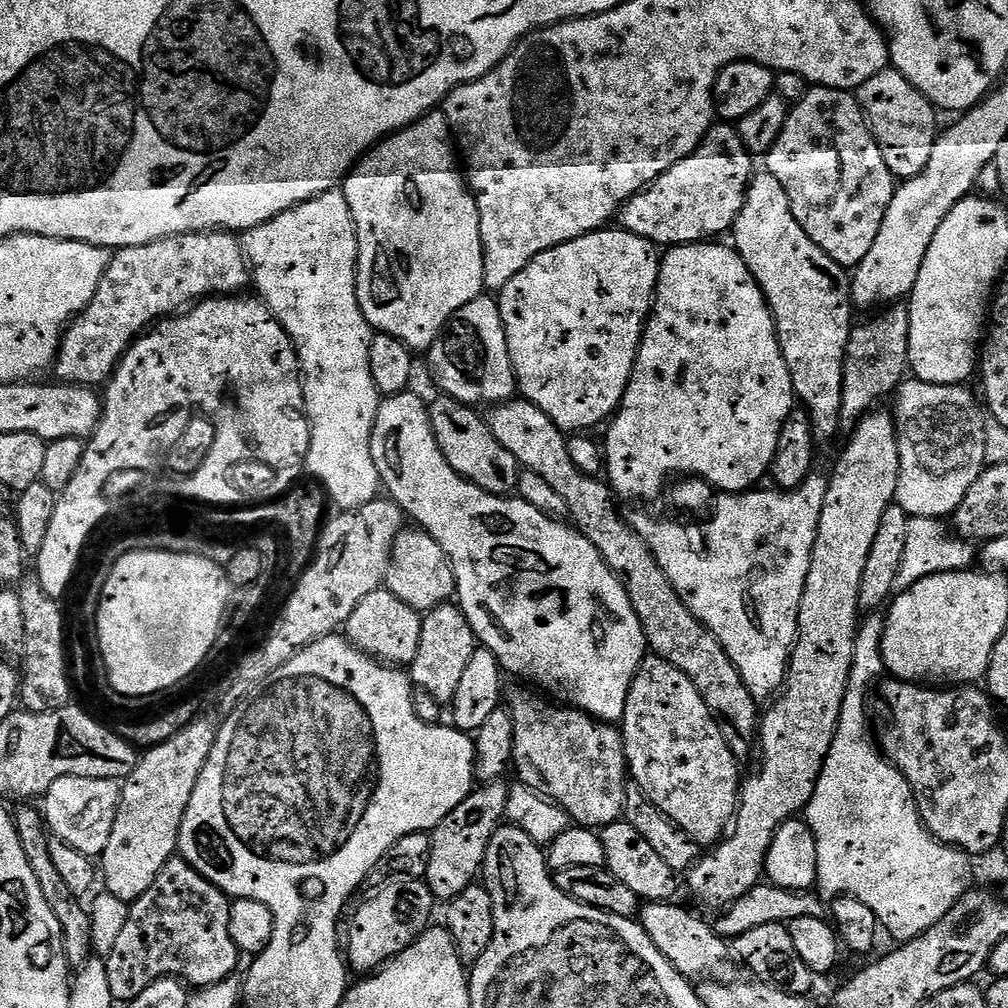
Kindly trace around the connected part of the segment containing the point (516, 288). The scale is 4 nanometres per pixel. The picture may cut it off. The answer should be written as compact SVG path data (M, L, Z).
M608 226L538 254L498 294L519 391L565 434L587 433L595 424L603 425L620 407L656 295L660 260L652 252L653 245L647 240L619 226Z

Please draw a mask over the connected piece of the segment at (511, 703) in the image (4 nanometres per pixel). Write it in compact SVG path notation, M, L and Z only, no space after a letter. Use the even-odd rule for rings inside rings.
M524 688L506 696L508 713L514 718L515 779L543 800L557 804L573 825L599 830L617 823L624 815L630 787L623 731L615 723L597 720L578 708L557 706Z

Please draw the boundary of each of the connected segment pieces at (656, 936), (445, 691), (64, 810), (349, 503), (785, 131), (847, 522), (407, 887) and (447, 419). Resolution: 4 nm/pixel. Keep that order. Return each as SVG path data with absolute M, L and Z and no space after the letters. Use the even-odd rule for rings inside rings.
M648 902L641 907L638 913L638 923L644 927L644 933L648 935L650 942L654 942L654 946L658 946L658 950L668 959L670 966L674 966L674 970L678 970L678 974L685 976L689 982L731 981L735 977L732 975L735 974L736 968L732 965L733 957L730 955L730 948L726 943L725 937L718 935L715 927L709 921L707 924L702 917L695 916L692 912L687 912L682 905L676 903L653 904Z
M455 603L439 604L422 619L422 638L418 642L418 654L410 666L410 679L419 691L430 694L442 706L451 705L462 674L478 647L476 635L464 611Z
M73 776L56 779L42 804L42 814L49 831L61 843L68 844L83 856L89 858L102 856L113 830L114 818L120 804L121 787L119 781L108 779L74 778Z
M343 191L323 192L320 196L302 202L258 226L243 229L239 233L238 239L244 251L244 256L248 259L251 283L254 288L256 284L257 290L260 291L257 292L259 299L264 301L264 305L272 312L272 317L284 327L286 334L292 339L292 344L296 347L296 356L300 359L300 374L304 386L304 411L308 414L308 424L312 428L310 430L312 441L310 442L308 463L306 465L307 475L324 489L327 499L331 503L333 500L338 506L337 509L347 510L358 506L366 506L366 502L377 499L382 492L380 475L374 466L374 458L372 457L372 431L374 430L376 415L382 403L382 397L379 390L374 386L374 378L370 374L370 342L374 335L374 329L366 322L356 297L356 263L358 262L360 247L356 237L356 224L352 221L350 206L346 202Z
M809 87L808 93L805 94L797 104L791 105L786 122L782 126L782 134L778 134L778 142L774 142L772 149L766 153L766 161L767 160L766 171L774 178L778 178L778 182L790 202L790 210L794 214L798 226L802 226L802 230L806 230L809 238L812 239L835 264L841 264L846 270L855 269L856 265L862 262L862 258L866 258L866 254L870 254L870 246L874 246L874 238L878 238L878 230L882 230L882 218L886 218L886 210L890 206L892 193L894 191L893 174L882 158L880 147L878 147L876 139L872 136L872 129L869 128L868 121L864 119L864 111L860 109L859 99L857 99L851 91L843 88Z
M869 411L867 414L859 417L856 429L852 432L852 437L848 440L848 445L844 448L844 453L840 456L840 461L836 464L832 476L827 477L828 489L826 490L826 502L822 506L822 518L818 522L818 534L814 542L814 550L810 558L810 570L806 574L806 586L802 594L802 606L800 607L800 621L798 622L798 630L796 631L796 645L792 647L792 658L788 662L788 676L784 680L782 691L775 697L772 709L767 713L763 713L760 727L758 729L758 756L760 752L760 769L757 770L756 776L752 776L743 781L740 789L740 799L736 805L736 814L734 817L734 827L721 839L720 843L711 849L709 854L701 855L696 865L692 867L691 872L687 873L688 888L701 900L704 904L709 904L715 910L723 910L732 903L733 900L742 898L747 892L758 883L761 883L762 877L765 875L764 863L766 862L766 854L770 850L770 842L774 842L774 834L787 820L799 817L805 811L810 802L810 798L816 789L818 778L822 774L822 766L826 762L826 758L830 754L830 746L834 742L834 734L838 730L838 722L840 721L840 711L842 710L842 702L844 695L848 689L848 679L850 678L850 670L854 662L854 650L856 649L856 633L858 631L858 616L856 620L856 612L860 607L860 583L862 582L862 574L866 570L866 558L870 558L870 546L874 546L874 534L878 534L878 525L882 523L882 514L886 514L886 510L894 503L896 491L898 490L898 474L900 473L900 455L898 454L898 442L896 441L896 422L891 411L876 412Z
M400 878L397 880L400 880L397 884L388 884L381 892L374 893L352 916L352 925L348 928L346 960L355 971L357 968L358 971L364 972L360 974L372 974L383 968L388 961L405 952L419 936L423 936L429 927L428 919L432 916L434 897L428 889L427 883L420 878Z
M443 394L437 395L436 401L428 404L428 417L434 438L438 442L438 450L446 458L446 462L465 480L489 492L494 496L511 497L516 492L516 483L520 480L521 467L514 454L506 450L494 438L487 419L479 416L473 407L459 404Z

